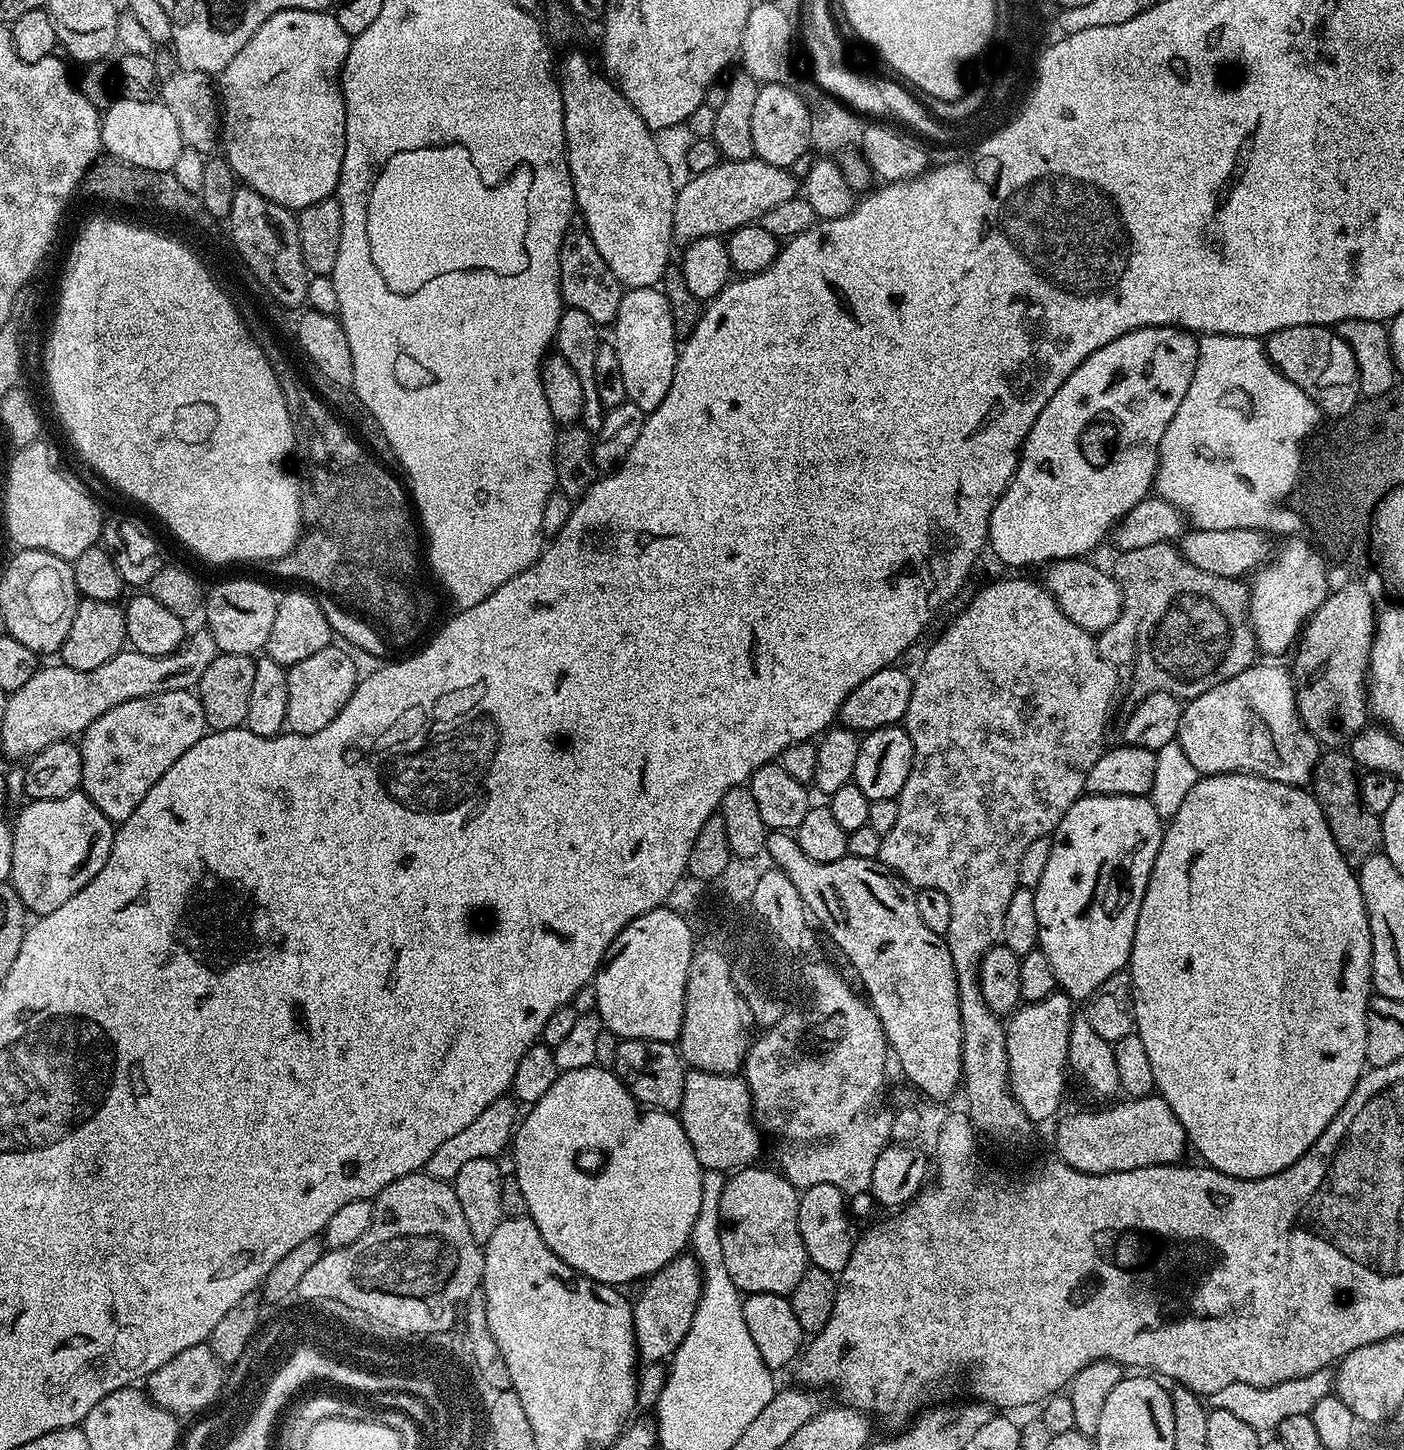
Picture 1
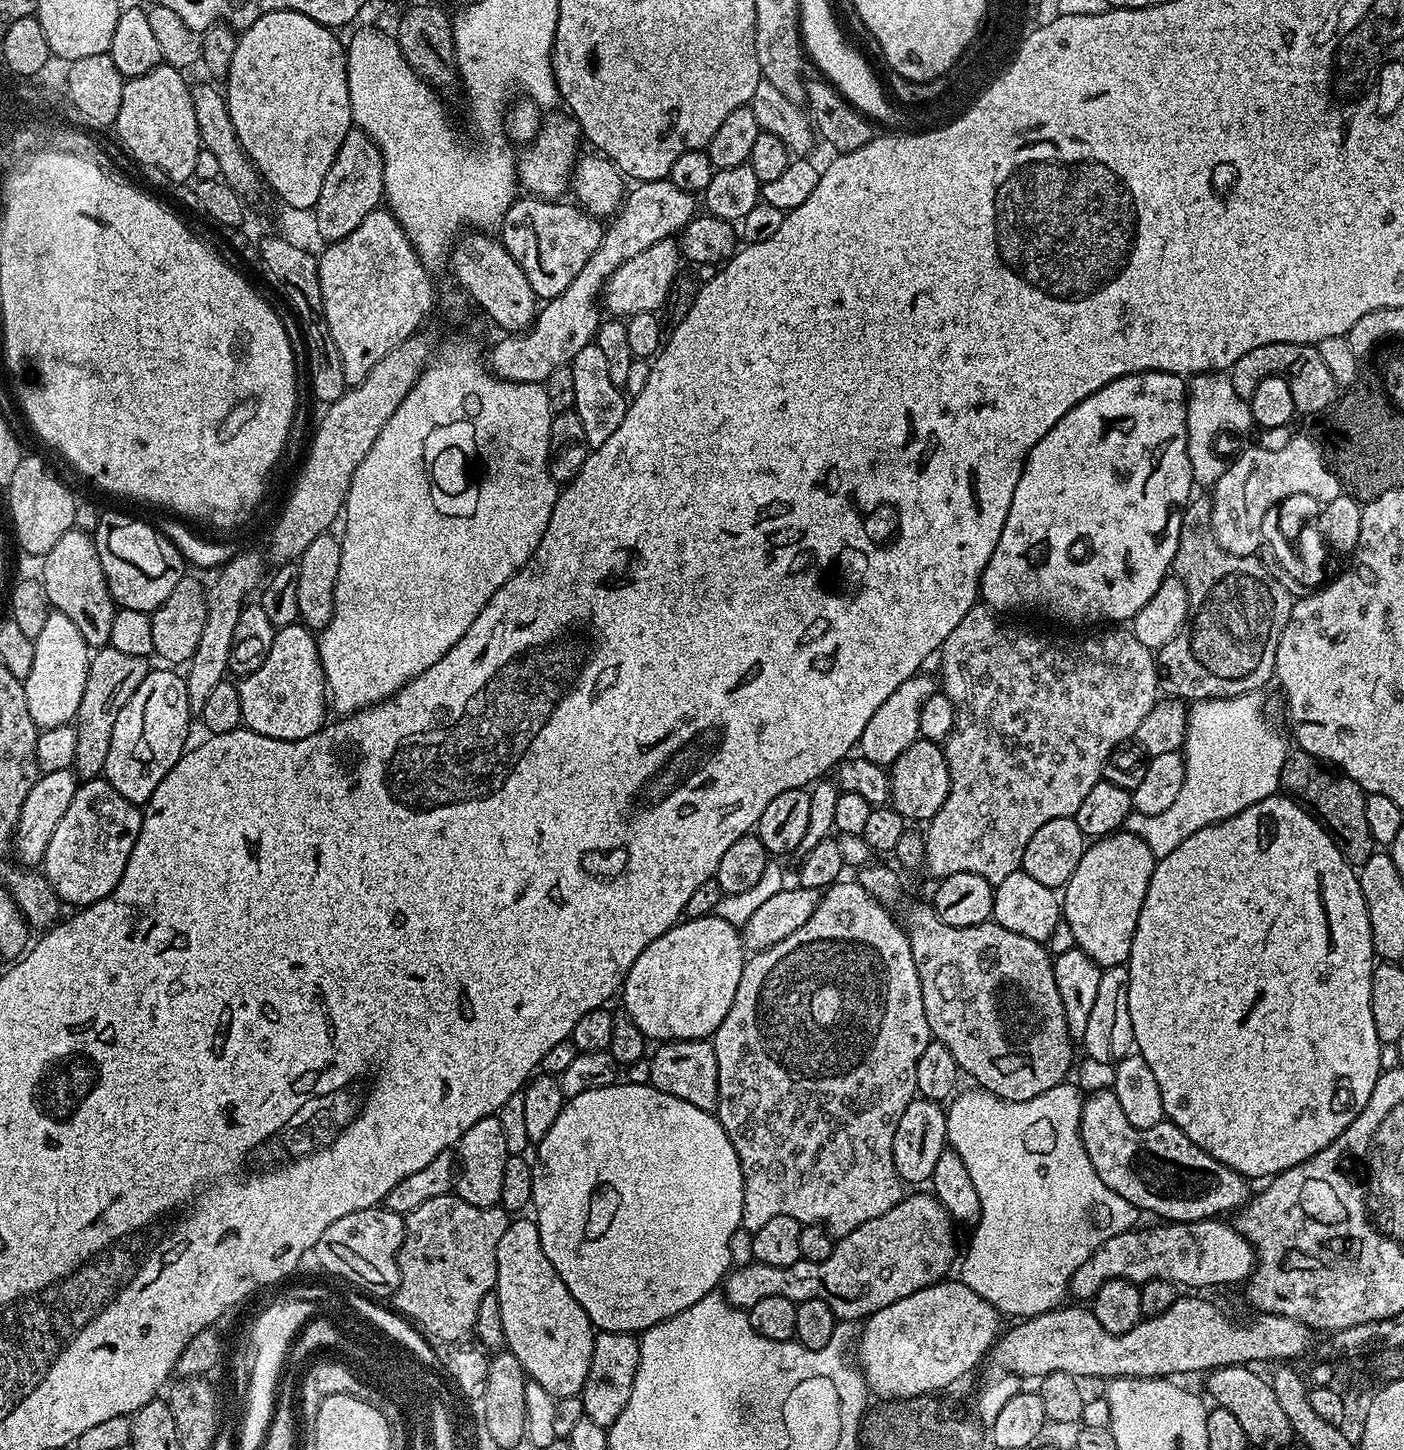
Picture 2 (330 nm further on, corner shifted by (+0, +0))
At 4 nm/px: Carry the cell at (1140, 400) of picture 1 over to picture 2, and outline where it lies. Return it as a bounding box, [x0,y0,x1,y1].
[980,372,1194,624]

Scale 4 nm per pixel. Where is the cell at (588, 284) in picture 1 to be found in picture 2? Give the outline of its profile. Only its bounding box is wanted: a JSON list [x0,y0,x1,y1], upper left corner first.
[498,198,605,302]

